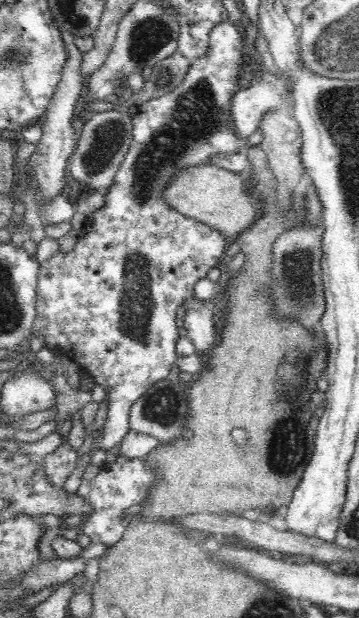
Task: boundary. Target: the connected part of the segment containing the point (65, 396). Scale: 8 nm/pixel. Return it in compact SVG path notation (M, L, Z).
M48 366L48 368L50 368L50 372L53 372L53 383L55 383L55 394L57 394L58 414L55 419L59 424L63 424L67 414L75 414L79 408L83 408L92 401L92 392L91 390L75 392L63 376L55 374L53 367Z

